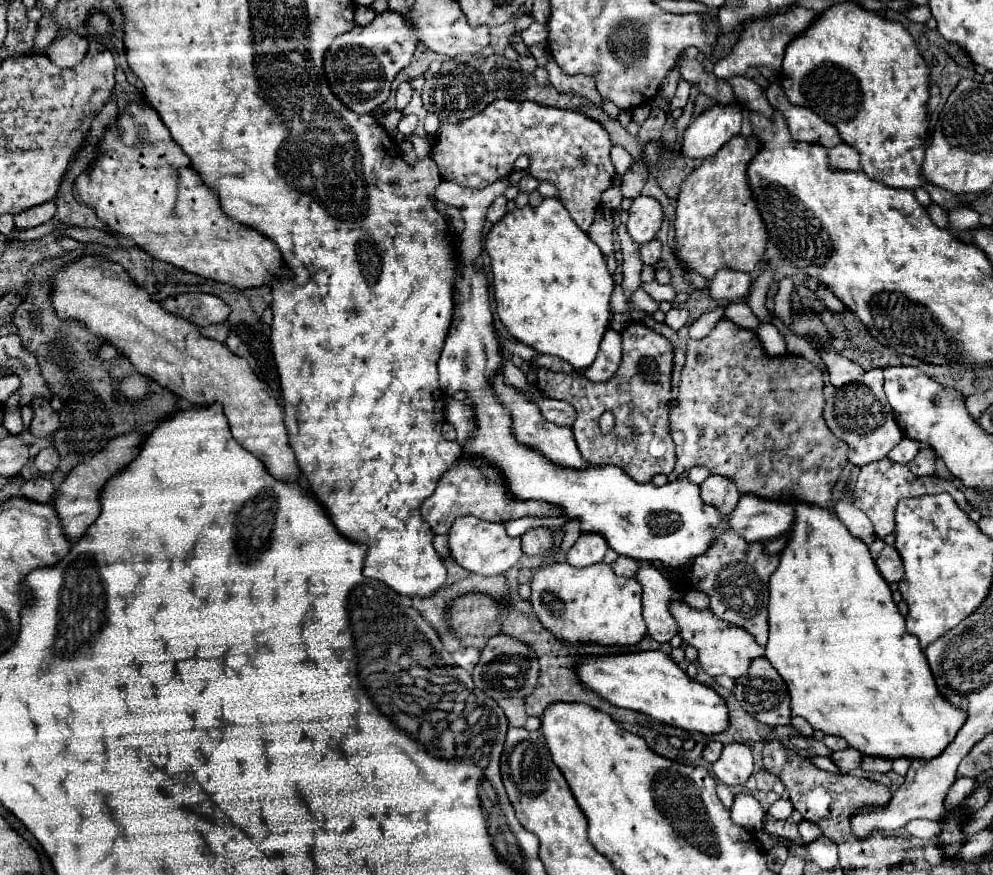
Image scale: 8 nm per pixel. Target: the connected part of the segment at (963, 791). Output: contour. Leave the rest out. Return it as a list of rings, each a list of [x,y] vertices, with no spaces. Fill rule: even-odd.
[[[957,779],[951,786],[945,799],[945,809],[952,810],[960,806],[971,793],[975,779]]]

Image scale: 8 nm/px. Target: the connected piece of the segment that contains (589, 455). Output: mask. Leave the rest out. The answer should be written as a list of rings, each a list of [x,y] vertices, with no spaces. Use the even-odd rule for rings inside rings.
[[[641,321],[629,323],[623,331],[623,359],[617,369],[617,379],[637,375],[641,377],[639,401],[633,401],[629,391],[621,391],[615,385],[595,385],[583,373],[553,373],[545,367],[537,369],[539,389],[559,401],[567,401],[575,407],[577,419],[573,423],[573,433],[583,459],[591,465],[617,465],[629,477],[639,483],[649,483],[657,473],[671,473],[675,465],[675,445],[669,435],[667,403],[671,401],[671,367],[673,367],[673,347],[667,337],[651,331]],[[609,409],[615,415],[615,427],[611,433],[599,431],[599,417]]]

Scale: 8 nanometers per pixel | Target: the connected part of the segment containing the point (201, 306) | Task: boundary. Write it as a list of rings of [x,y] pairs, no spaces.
[[[183,293],[163,301],[163,307],[171,313],[183,315],[197,327],[221,323],[229,315],[229,305],[209,293]]]

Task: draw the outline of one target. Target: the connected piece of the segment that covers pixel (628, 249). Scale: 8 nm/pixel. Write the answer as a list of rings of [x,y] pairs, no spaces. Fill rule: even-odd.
[[[621,223],[617,227],[617,235],[619,235],[619,243],[621,243],[621,251],[623,251],[623,281],[622,287],[625,289],[625,295],[627,295],[627,301],[631,297],[631,293],[641,285],[639,281],[639,273],[641,273],[641,257],[637,253],[639,245],[631,241],[631,237],[627,237],[627,231],[625,231],[625,225]]]

